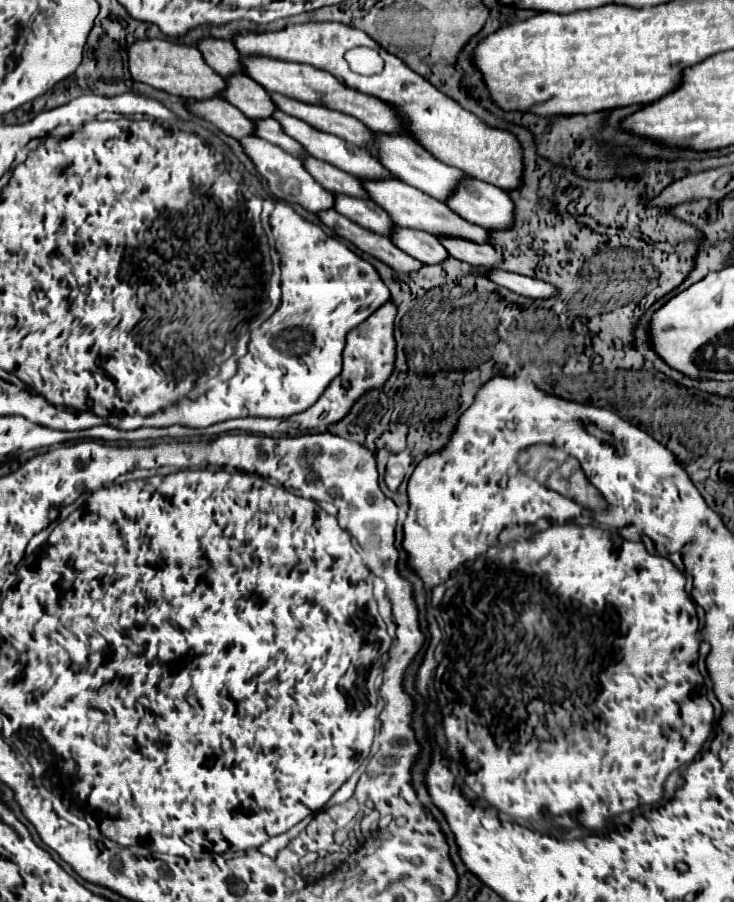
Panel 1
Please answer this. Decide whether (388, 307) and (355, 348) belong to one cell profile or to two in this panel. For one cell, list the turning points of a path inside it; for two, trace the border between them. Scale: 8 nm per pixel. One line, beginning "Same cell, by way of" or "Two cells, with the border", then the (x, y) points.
Same cell, by way of (376, 334)

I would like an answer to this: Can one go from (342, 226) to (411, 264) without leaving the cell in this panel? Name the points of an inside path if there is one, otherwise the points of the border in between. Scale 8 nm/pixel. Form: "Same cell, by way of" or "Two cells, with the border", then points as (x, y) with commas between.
Same cell, by way of (398, 261)

